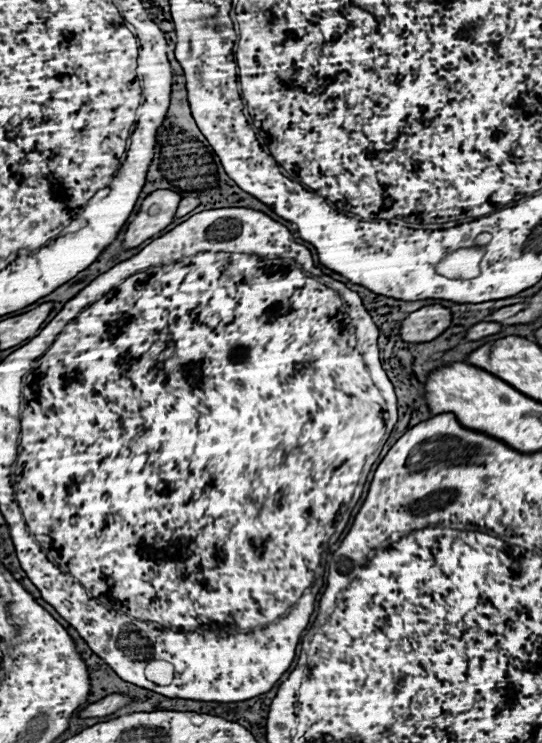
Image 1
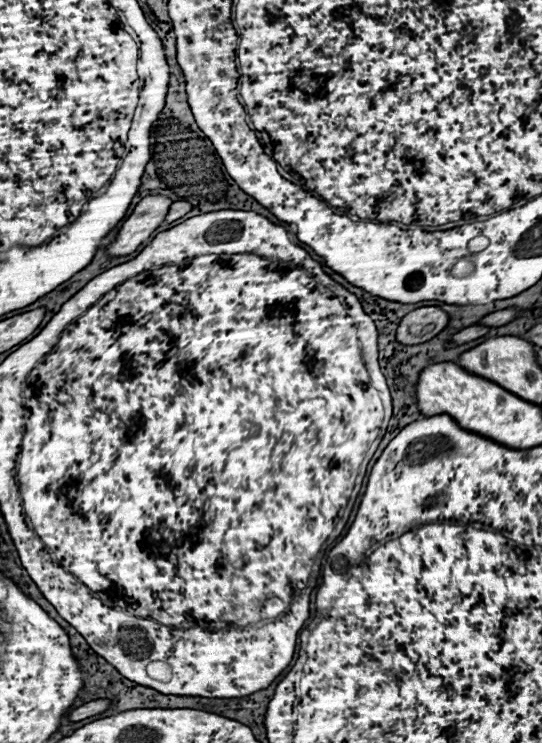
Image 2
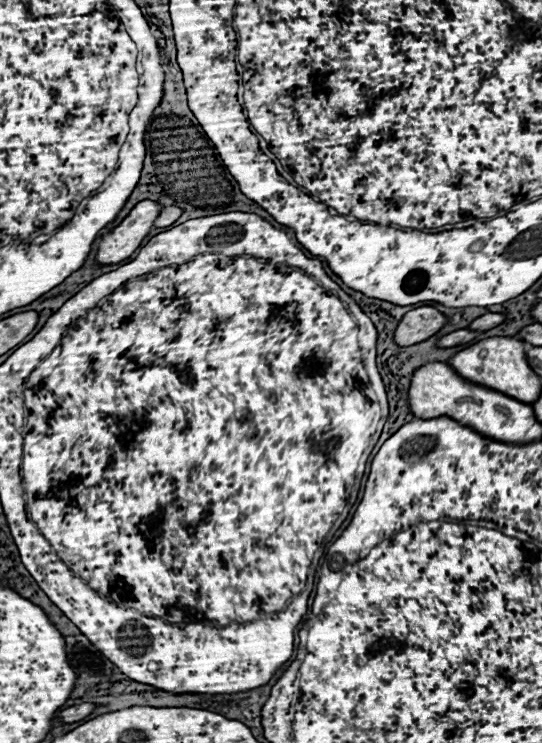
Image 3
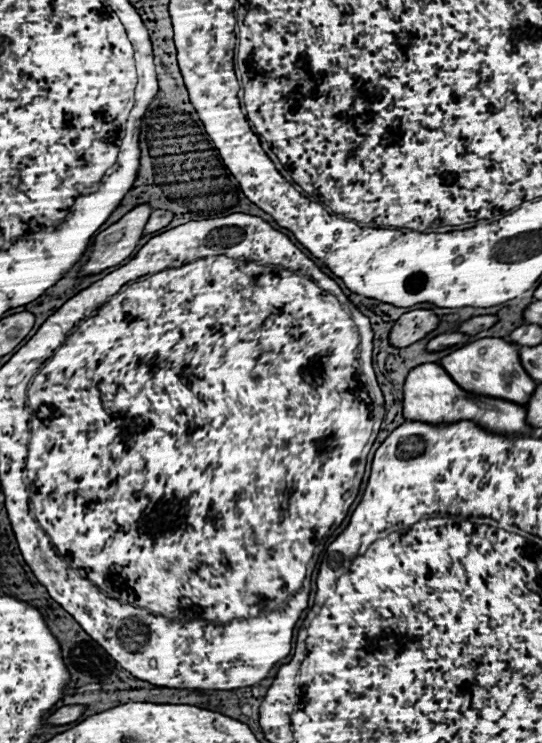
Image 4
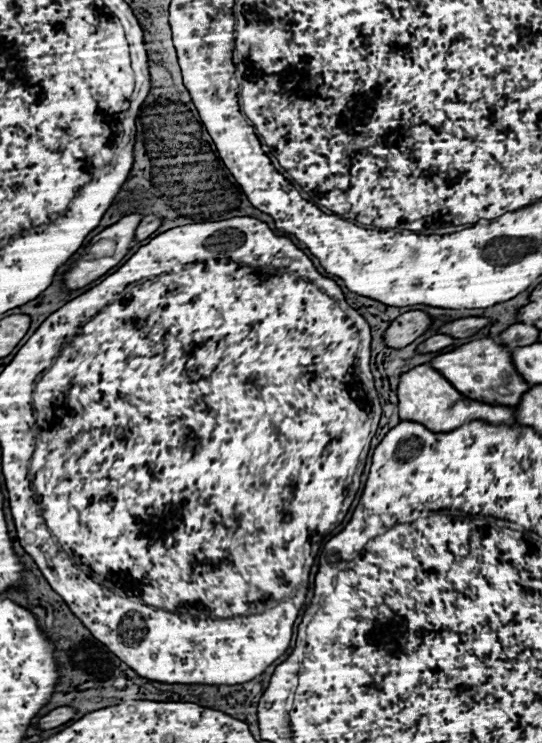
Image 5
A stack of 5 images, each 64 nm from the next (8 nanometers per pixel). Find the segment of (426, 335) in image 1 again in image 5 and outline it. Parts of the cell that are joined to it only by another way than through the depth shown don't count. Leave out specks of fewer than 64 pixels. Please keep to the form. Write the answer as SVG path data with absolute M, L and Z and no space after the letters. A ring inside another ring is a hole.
M420 310L400 314L396 320L392 320L388 330L384 332L384 342L390 348L404 348L410 342L414 342L418 336L422 336L428 330L428 326L430 326L430 316Z

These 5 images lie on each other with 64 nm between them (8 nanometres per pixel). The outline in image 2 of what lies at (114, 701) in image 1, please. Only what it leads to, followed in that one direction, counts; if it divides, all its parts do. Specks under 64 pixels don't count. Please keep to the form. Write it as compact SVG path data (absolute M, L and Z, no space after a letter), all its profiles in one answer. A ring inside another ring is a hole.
M94 700L94 702L82 704L82 706L74 708L72 712L68 712L68 720L70 720L70 722L78 722L78 720L84 720L84 718L96 716L96 714L104 712L108 706L110 706L108 700Z

